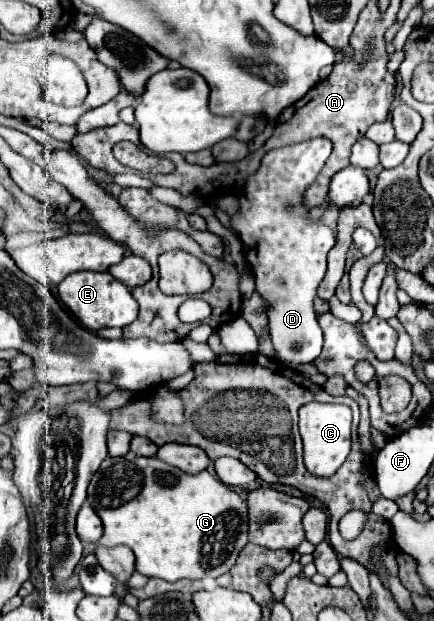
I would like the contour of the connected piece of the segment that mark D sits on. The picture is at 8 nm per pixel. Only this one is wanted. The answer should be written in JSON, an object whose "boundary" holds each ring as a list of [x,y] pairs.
{"boundary":[[[309,139],[269,151],[257,173],[245,183],[239,211],[231,217],[231,229],[243,243],[243,253],[255,277],[255,291],[267,307],[273,349],[287,365],[313,363],[323,347],[313,301],[325,277],[327,253],[335,245],[335,233],[323,221],[313,221],[303,203],[305,189],[317,179],[331,155],[329,139]]]}

